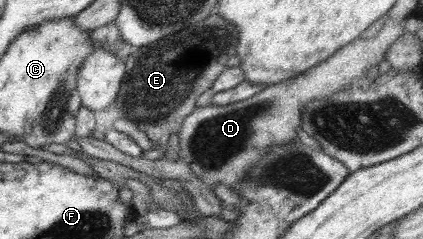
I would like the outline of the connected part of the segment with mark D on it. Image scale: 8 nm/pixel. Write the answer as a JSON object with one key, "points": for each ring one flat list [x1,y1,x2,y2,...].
{"points":[[386,18,377,34,361,40,357,37,342,45,325,61,317,63,305,73,297,75,292,83,279,82,269,85,263,91,229,105,205,105,195,107,189,116,183,119,178,131,178,157,187,162,189,169,213,189,217,183,223,183,228,189,238,182,244,173,262,156,269,146,286,144,299,139,297,130,301,127,300,109,313,101,329,97,331,93,349,87,355,77,365,77,371,67,385,59,388,45,404,32,403,21]]}

